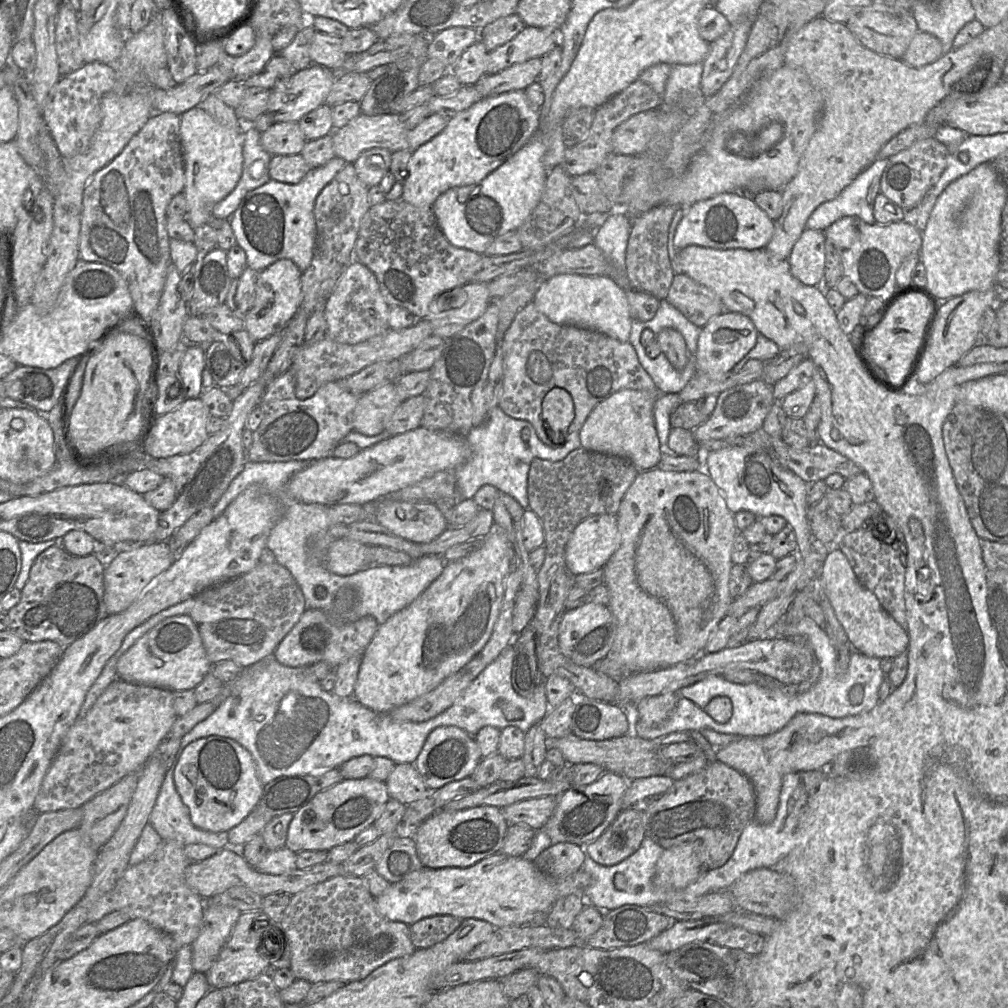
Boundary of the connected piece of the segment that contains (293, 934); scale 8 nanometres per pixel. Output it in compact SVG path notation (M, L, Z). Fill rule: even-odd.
M337 875L292 895L283 913L280 928L291 950L290 970L296 979L311 984L361 980L389 960L412 954L417 949L410 938L410 925L380 915L375 897L359 876Z

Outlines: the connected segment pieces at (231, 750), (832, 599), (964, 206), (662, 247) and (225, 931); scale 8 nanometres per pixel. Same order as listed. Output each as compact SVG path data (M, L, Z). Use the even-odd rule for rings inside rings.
M212 735L195 740L184 749L174 771L174 783L183 803L189 809L190 819L192 823L196 827L210 832L228 832L230 829L240 824L251 813L251 811L256 808L258 801L262 796L264 788L264 785L259 779L257 767L250 752L233 739L217 735Z
M840 549L829 552L820 572L820 583L853 650L878 659L894 659L907 650L907 631L882 608L877 597L860 584Z
M991 162L982 163L968 174L950 183L937 198L922 233L920 261L926 269L928 291L946 301L971 291L995 288L999 270L1001 216L1007 200L1007 189Z
M661 205L632 219L632 228L626 249L626 269L630 285L634 290L645 292L664 300L668 294L675 275L668 256L668 230L675 212L679 209L673 205Z
M204 900L204 926L198 938L191 944L193 969L203 974L217 959L242 913L237 908Z

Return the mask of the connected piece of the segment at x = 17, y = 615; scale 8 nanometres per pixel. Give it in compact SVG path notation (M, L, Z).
M61 544L54 545L37 556L30 569L29 578L21 590L21 598L17 605L6 614L7 630L21 638L24 642L53 641L67 647L94 628L108 616L104 603L104 569L106 560L100 555L76 557L70 555Z

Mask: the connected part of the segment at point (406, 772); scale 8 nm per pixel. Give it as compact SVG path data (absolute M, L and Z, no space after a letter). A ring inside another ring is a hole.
M412 763L396 764L385 784L389 797L404 805L422 799L429 792Z

